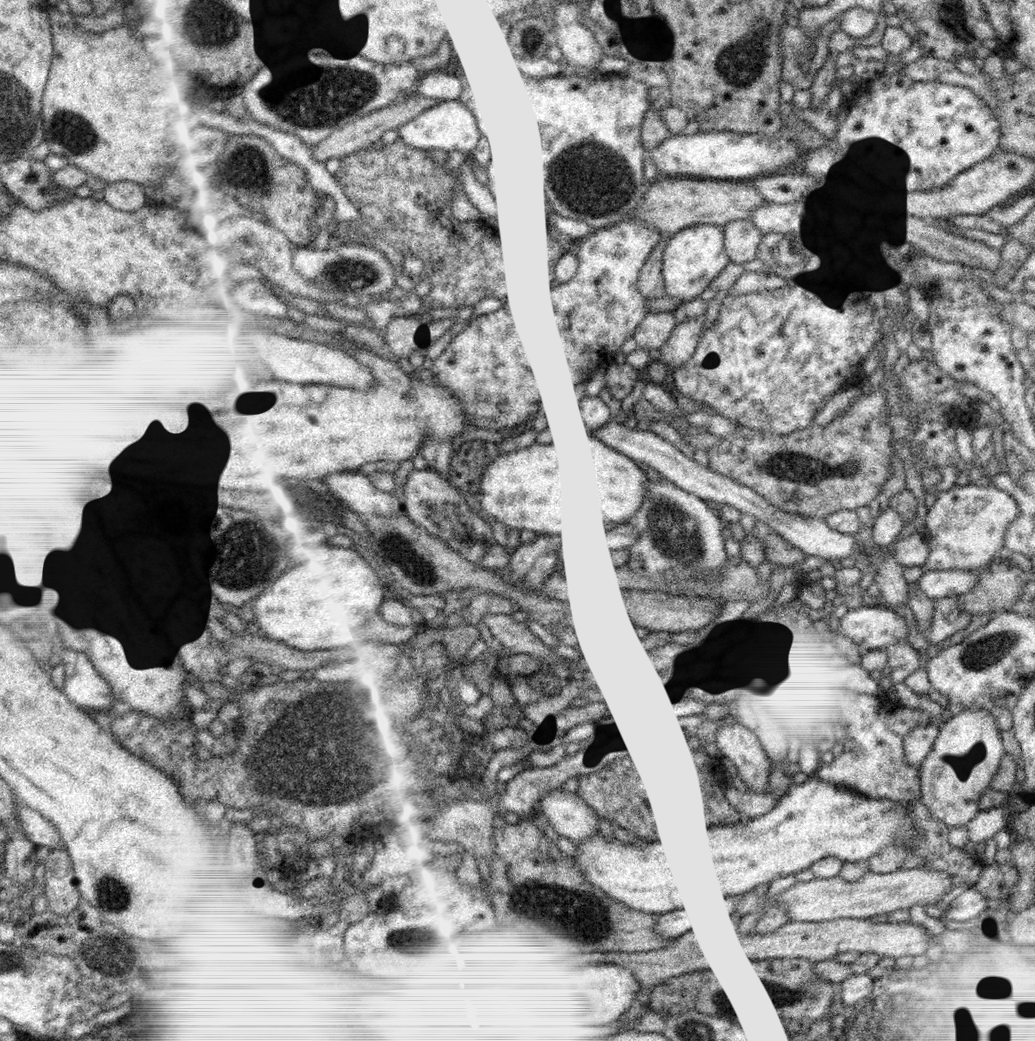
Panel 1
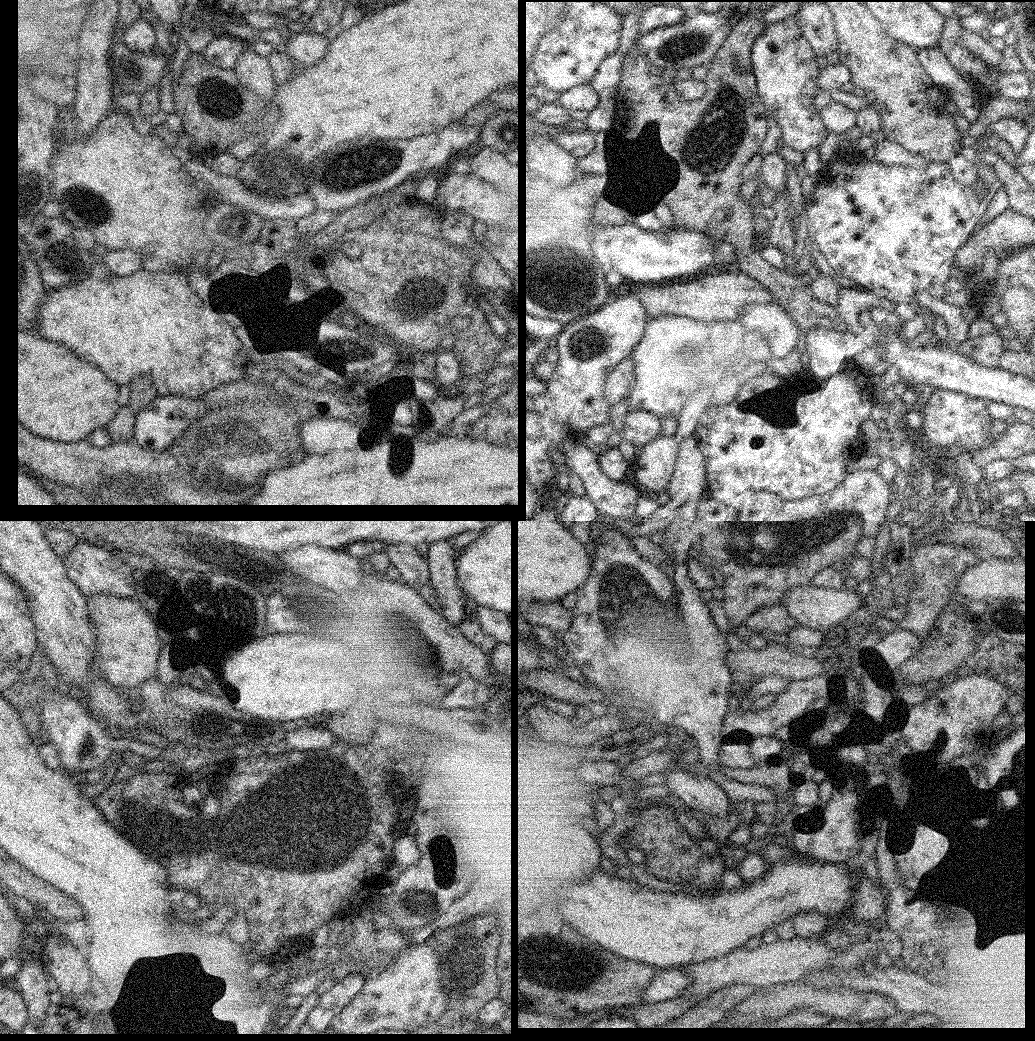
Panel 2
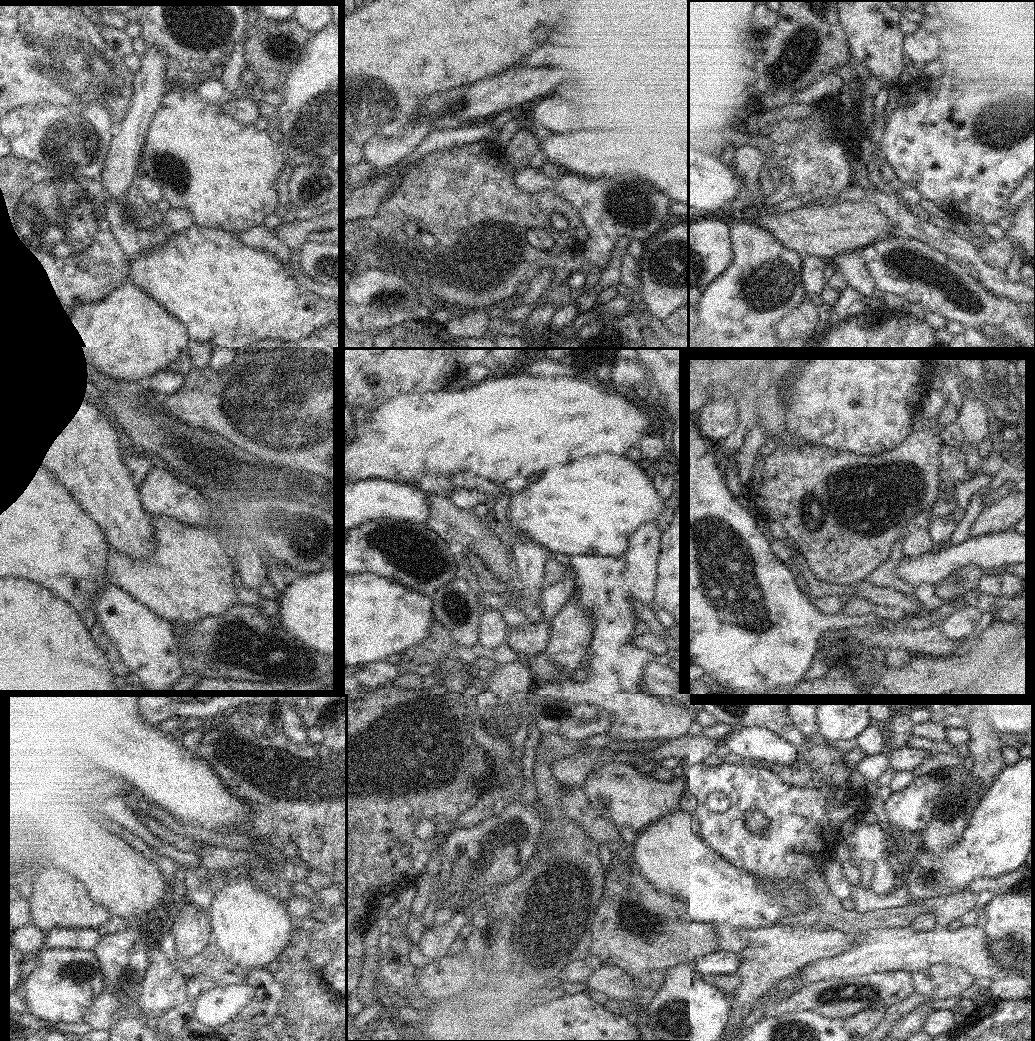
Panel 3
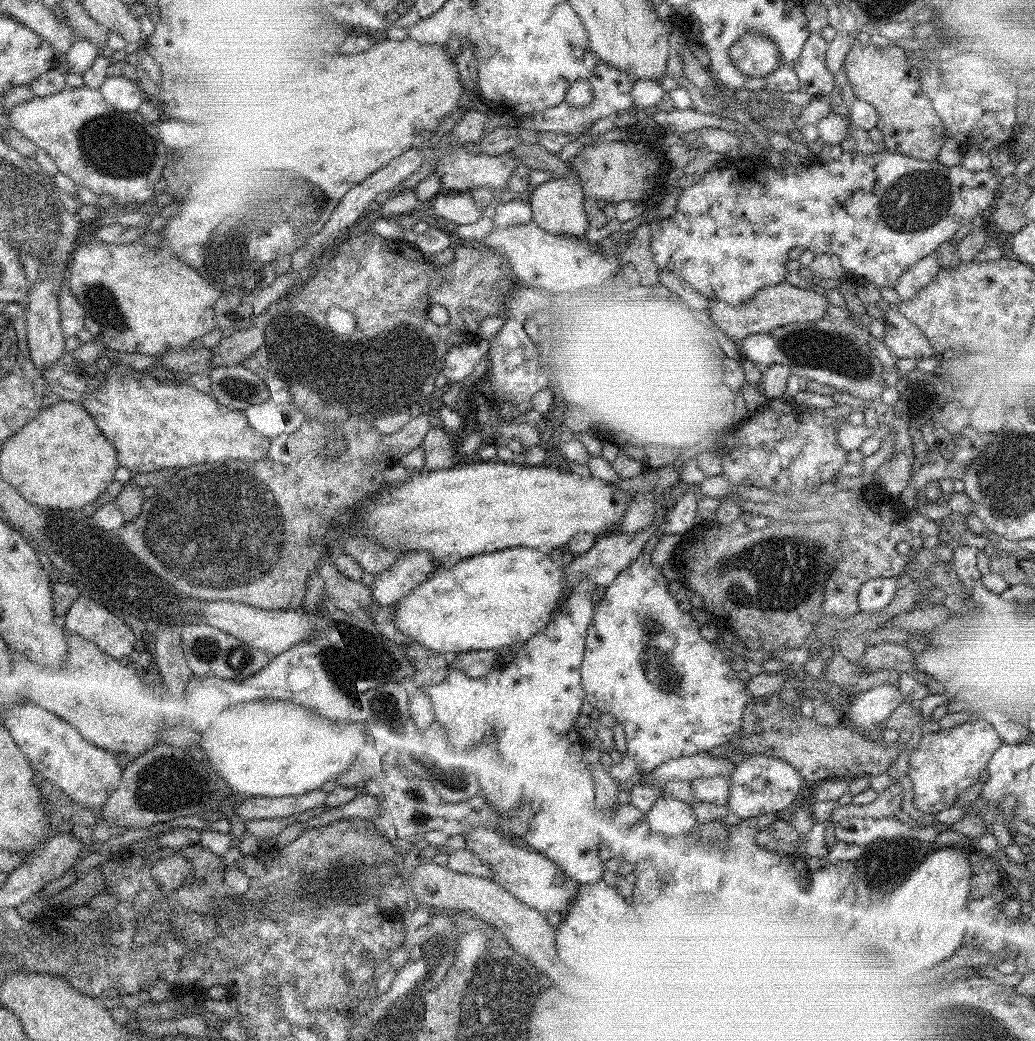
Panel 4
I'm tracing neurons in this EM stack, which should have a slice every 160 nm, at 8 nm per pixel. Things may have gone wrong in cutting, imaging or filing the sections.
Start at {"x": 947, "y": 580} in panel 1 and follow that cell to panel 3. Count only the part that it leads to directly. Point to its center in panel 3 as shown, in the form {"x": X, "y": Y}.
{"x": 959, "y": 627}

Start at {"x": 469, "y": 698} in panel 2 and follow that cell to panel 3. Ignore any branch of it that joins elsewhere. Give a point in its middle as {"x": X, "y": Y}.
{"x": 531, "y": 639}

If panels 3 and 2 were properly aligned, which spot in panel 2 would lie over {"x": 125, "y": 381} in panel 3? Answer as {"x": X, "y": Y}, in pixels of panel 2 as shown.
{"x": 62, "y": 438}

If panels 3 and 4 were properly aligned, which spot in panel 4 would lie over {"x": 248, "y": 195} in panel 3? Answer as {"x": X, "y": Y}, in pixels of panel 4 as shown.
{"x": 172, "y": 319}

